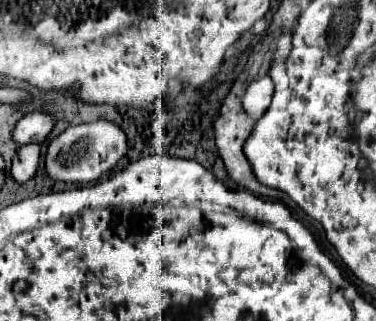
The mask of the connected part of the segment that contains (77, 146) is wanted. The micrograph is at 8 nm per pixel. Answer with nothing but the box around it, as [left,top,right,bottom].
[45,120,127,182]

